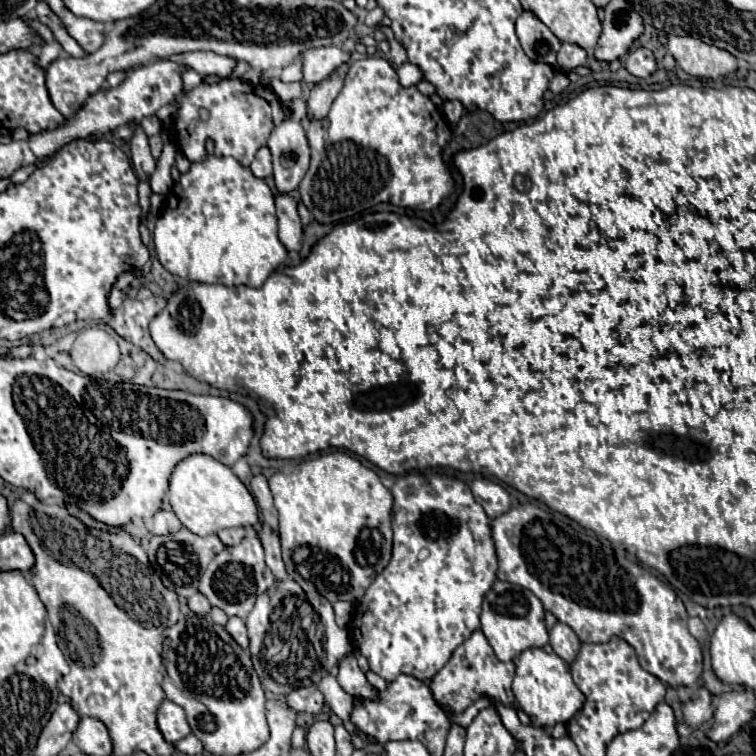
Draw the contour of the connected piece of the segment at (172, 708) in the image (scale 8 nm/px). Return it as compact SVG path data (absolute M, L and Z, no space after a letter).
M167 698L163 700L163 704L157 712L157 724L159 724L163 738L171 744L177 744L181 738L185 738L191 732L189 724L185 720L183 708L179 704L167 700Z

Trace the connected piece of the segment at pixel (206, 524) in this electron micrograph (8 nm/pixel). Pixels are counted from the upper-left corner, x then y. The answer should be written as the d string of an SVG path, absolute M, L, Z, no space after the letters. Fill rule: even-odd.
M193 454L177 464L169 480L169 502L183 526L199 536L209 536L223 528L249 528L259 524L257 504L245 484L231 472L231 468L205 454Z

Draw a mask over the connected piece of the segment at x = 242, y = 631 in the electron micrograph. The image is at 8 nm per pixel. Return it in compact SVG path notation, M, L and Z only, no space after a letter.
M229 618L229 622L225 624L225 630L233 636L233 640L243 650L247 650L247 644L249 644L249 640L247 640L247 628L245 628L245 622L241 618Z

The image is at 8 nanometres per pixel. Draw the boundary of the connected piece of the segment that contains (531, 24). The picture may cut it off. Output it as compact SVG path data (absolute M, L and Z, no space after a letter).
M523 10L523 14L517 18L517 36L531 60L555 66L555 56L561 48L561 40L537 16Z

